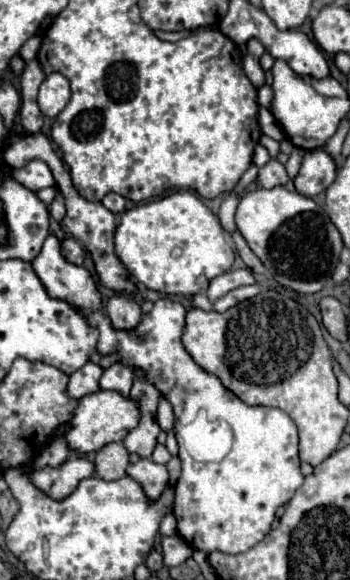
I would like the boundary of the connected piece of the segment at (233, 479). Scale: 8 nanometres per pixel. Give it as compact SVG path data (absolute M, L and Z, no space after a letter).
M50 234L44 240L40 254L32 260L32 268L52 298L62 298L74 304L88 316L94 326L98 326L100 354L118 352L124 364L144 370L148 380L170 400L178 426L192 422L202 408L208 412L208 416L220 416L220 420L230 424L234 434L232 450L220 462L194 460L184 448L184 442L178 440L182 474L174 486L176 532L194 550L202 550L206 554L214 550L224 554L242 554L262 542L270 532L276 510L292 498L294 490L304 480L298 460L296 424L292 418L288 418L288 414L278 408L248 406L240 402L240 398L222 386L218 376L206 372L194 362L194 358L180 342L186 314L182 304L170 298L160 298L154 302L152 312L142 316L134 330L114 330L102 312L100 292L94 278L86 268L64 260L60 254L60 240L56 236Z

